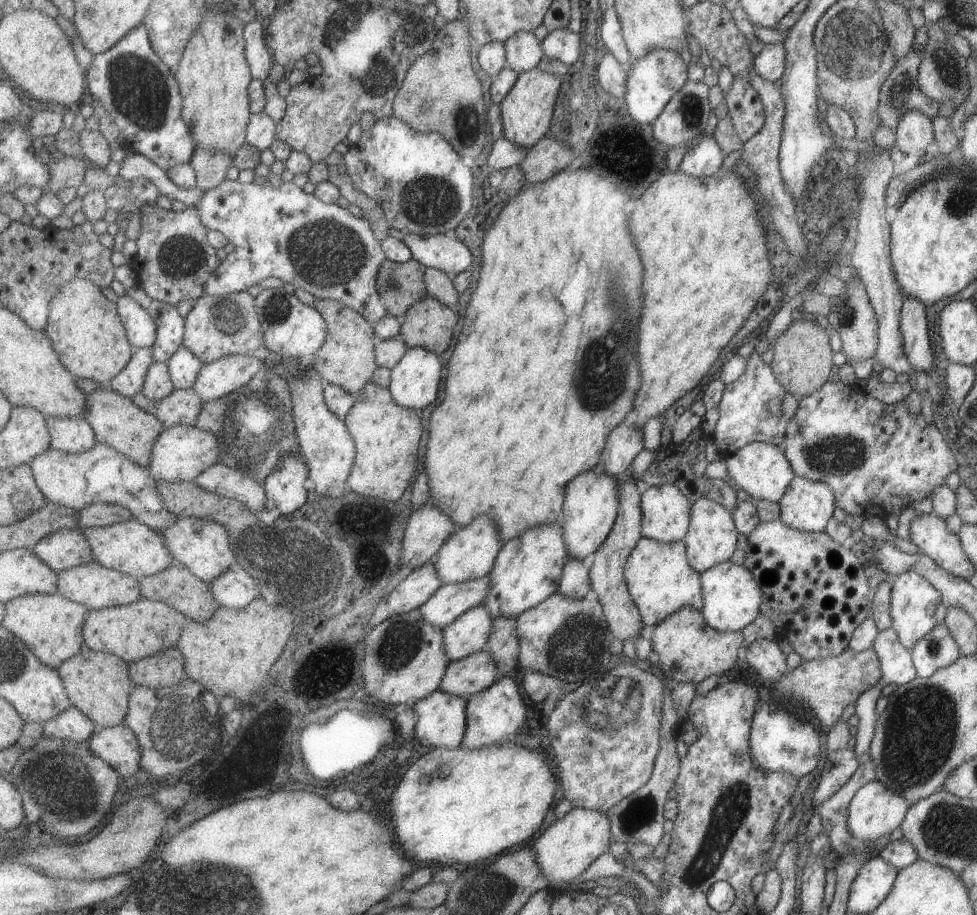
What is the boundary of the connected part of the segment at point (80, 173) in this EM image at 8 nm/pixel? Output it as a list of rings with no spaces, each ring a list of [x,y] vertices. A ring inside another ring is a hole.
[[[63,156],[54,161],[50,167],[53,181],[49,192],[60,194],[64,189],[77,189],[86,183],[90,160],[86,157]]]

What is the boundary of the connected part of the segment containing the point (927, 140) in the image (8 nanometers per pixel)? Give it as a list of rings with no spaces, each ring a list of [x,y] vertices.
[[[921,110],[906,111],[899,118],[895,128],[897,141],[890,151],[898,149],[911,157],[925,160],[926,149],[935,142],[935,134],[931,117],[927,117]]]

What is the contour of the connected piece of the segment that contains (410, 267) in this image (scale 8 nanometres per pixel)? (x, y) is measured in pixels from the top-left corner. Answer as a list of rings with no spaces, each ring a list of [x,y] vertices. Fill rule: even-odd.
[[[416,258],[407,263],[397,263],[390,259],[384,263],[379,276],[379,285],[384,302],[392,315],[407,316],[416,303],[430,296],[429,286],[427,285],[427,270],[428,267]]]

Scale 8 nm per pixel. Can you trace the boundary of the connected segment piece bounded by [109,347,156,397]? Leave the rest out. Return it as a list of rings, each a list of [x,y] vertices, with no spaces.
[[[142,347],[134,355],[132,362],[116,378],[110,387],[125,397],[135,397],[143,392],[147,383],[148,373],[154,366],[155,348]]]

